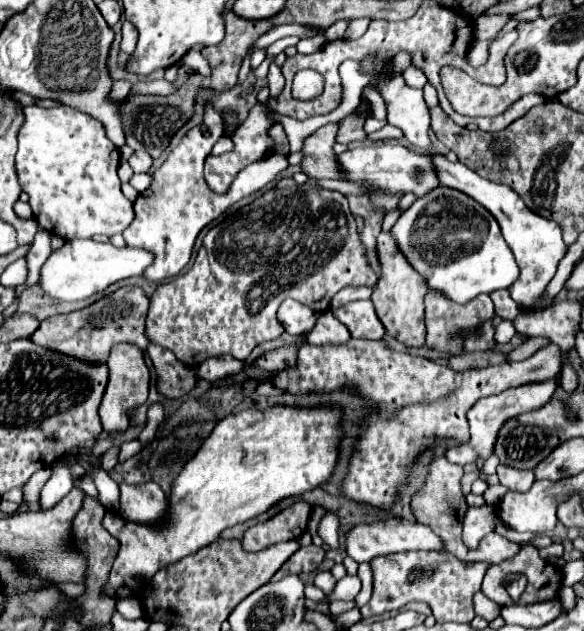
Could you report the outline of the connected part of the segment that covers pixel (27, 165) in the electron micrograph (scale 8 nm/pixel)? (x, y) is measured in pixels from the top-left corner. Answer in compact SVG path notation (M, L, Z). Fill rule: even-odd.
M28 105L22 107L24 121L18 131L18 153L16 153L16 171L22 185L22 191L28 193L30 205L34 211L34 219L52 235L72 241L72 239L90 239L94 235L112 237L122 233L134 219L132 203L120 191L118 165L120 151L106 137L104 125L84 115L72 107L38 107Z

